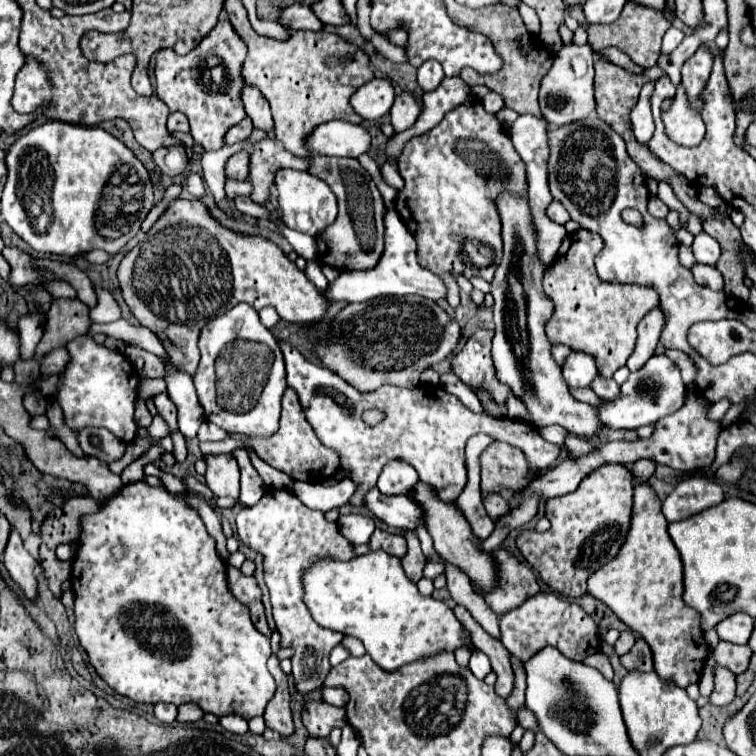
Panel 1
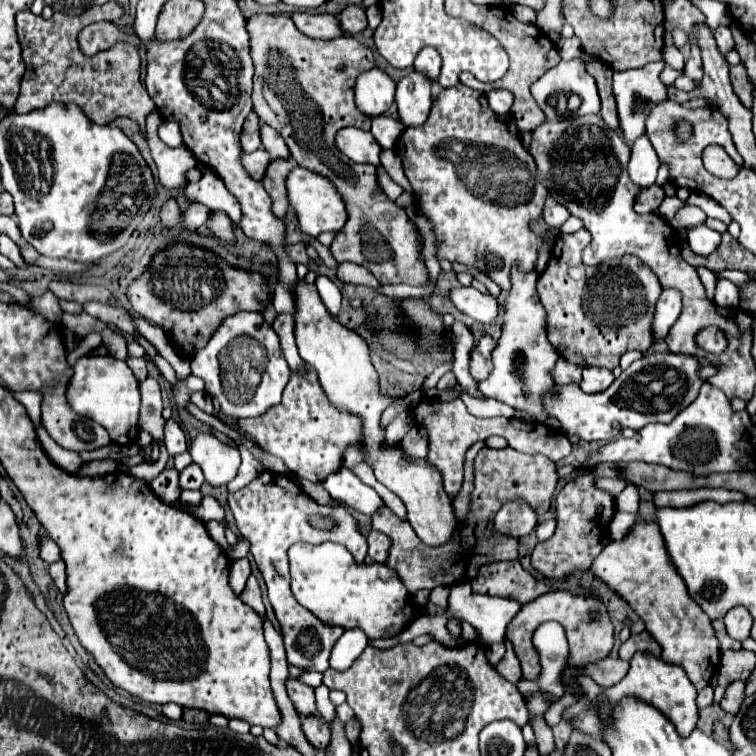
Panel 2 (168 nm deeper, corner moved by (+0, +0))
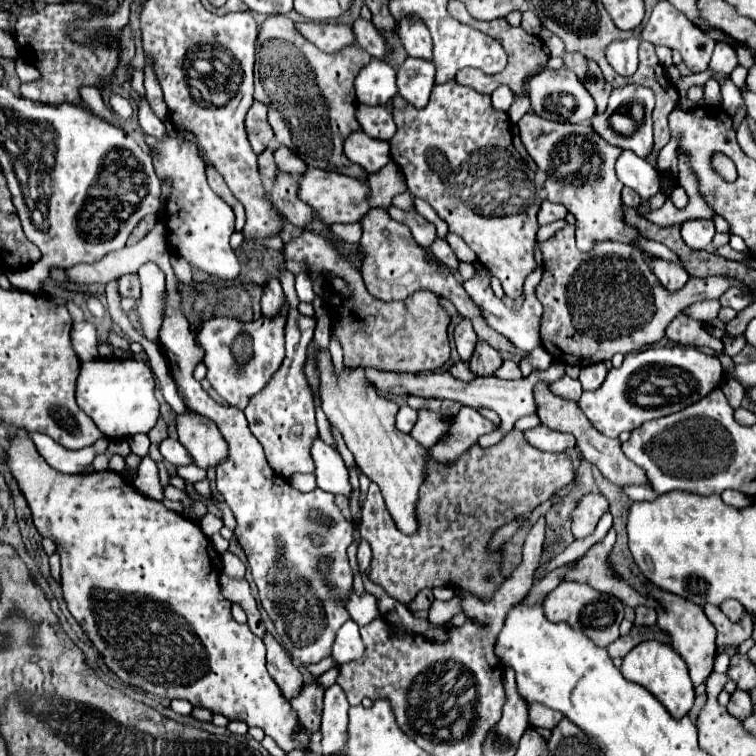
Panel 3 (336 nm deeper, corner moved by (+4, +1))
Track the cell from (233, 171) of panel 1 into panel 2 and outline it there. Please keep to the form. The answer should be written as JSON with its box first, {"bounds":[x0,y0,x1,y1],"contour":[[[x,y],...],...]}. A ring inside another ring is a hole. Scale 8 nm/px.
{"bounds":[241,148,273,180],"contour":[[[261,148],[261,150],[257,150],[257,152],[251,152],[251,154],[243,154],[241,160],[243,160],[243,166],[247,168],[247,172],[249,172],[255,180],[263,180],[263,176],[265,176],[265,166],[269,166],[269,162],[273,162],[271,154],[269,154],[265,148]]]}

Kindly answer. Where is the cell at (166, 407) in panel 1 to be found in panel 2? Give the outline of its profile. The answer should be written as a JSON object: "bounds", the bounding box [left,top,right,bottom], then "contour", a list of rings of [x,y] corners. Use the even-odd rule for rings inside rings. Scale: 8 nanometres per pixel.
{"bounds":[165,420,187,456],"contour":[[[173,420],[165,422],[165,446],[169,450],[169,456],[177,456],[177,454],[183,454],[187,450],[185,434],[183,434],[181,426]]]}

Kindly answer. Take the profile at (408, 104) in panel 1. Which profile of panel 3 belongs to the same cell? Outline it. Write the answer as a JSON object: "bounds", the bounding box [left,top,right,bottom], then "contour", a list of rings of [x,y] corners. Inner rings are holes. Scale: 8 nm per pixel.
{"bounds":[397,57,435,109],"contour":[[[407,57],[403,67],[397,71],[399,95],[413,107],[423,109],[429,101],[433,77],[435,77],[435,69],[431,61]]]}

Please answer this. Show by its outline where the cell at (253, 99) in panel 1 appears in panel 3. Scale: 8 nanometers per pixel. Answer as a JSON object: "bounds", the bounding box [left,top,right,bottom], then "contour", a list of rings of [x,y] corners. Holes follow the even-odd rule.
{"bounds":[273,145,307,175],"contour":[[[279,145],[275,151],[273,151],[273,157],[275,157],[275,163],[279,167],[279,171],[285,171],[285,173],[293,173],[293,175],[301,175],[307,167],[305,163],[293,153],[289,151],[287,147]]]}

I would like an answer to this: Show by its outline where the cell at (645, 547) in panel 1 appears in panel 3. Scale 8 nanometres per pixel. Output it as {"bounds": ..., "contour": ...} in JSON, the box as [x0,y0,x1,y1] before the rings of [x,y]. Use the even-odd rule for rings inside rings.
{"bounds":[645,581,717,687],"contour":[[[645,581],[645,589],[647,589],[649,597],[653,597],[655,601],[661,603],[661,609],[657,609],[657,625],[661,627],[661,631],[665,631],[671,637],[671,647],[685,659],[693,685],[695,687],[701,685],[713,671],[713,661],[717,655],[717,645],[715,645],[717,631],[713,629],[711,621],[705,617],[705,613],[699,605],[685,601],[685,597],[659,589],[649,581]]]}

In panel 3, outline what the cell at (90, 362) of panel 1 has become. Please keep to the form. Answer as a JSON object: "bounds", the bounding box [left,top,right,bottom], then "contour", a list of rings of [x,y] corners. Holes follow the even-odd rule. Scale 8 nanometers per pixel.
{"bounds":[77,359,159,439],"contour":[[[93,359],[87,363],[81,363],[81,371],[77,377],[77,405],[81,411],[85,411],[99,431],[107,439],[125,439],[135,433],[147,433],[159,419],[159,401],[153,395],[153,373],[151,369],[137,359],[121,361],[121,359]]]}

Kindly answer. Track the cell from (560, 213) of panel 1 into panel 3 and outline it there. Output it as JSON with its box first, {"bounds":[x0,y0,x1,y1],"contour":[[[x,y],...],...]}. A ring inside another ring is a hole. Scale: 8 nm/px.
{"bounds":[539,201,567,225],"contour":[[[543,201],[541,211],[539,211],[539,225],[547,225],[551,221],[565,219],[565,215],[567,215],[567,209],[563,205],[551,203],[551,201]]]}

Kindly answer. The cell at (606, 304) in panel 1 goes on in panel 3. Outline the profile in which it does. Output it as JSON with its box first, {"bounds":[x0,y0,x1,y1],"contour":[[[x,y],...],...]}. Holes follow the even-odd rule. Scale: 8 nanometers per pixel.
{"bounds":[535,225,753,367],"contour":[[[567,225],[565,229],[557,231],[551,239],[541,243],[541,251],[543,251],[543,279],[535,289],[535,295],[543,305],[541,345],[547,349],[547,353],[555,361],[561,361],[565,365],[587,367],[593,363],[607,361],[615,353],[627,355],[627,353],[643,351],[643,349],[651,347],[653,343],[657,343],[665,335],[665,329],[673,321],[673,317],[679,311],[687,309],[689,305],[703,301],[703,299],[719,299],[721,293],[725,293],[729,287],[753,291],[743,281],[731,279],[731,277],[705,277],[705,279],[691,277],[687,281],[685,289],[681,289],[681,293],[669,293],[667,289],[661,289],[661,285],[657,285],[657,277],[653,277],[653,271],[649,269],[649,261],[641,249],[637,249],[633,245],[625,245],[625,243],[603,241],[603,243],[597,243],[589,253],[581,253],[575,247],[573,225]],[[627,315],[629,315],[629,335],[601,335],[603,329],[617,327],[617,323],[619,323],[619,321],[615,321],[617,317],[621,317],[625,321]]]}

